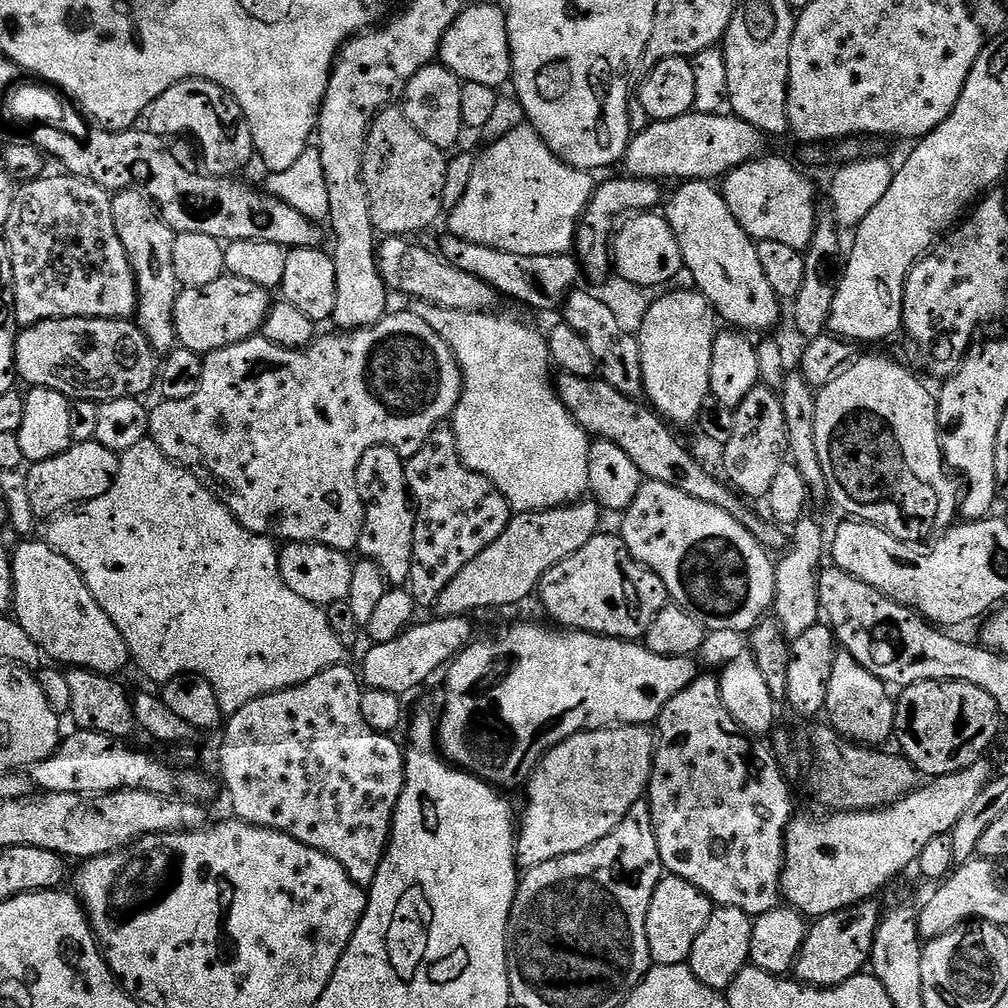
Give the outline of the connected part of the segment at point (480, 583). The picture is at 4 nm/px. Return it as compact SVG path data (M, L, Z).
M591 498L541 512L515 513L506 530L502 530L502 538L486 546L478 558L466 562L450 581L450 586L442 590L434 605L435 615L440 618L471 617L472 612L480 612L483 608L512 608L522 603L531 592L533 595L539 589L544 575L554 570L558 562L566 562L570 554L578 554L578 550L601 531L600 515L600 505Z

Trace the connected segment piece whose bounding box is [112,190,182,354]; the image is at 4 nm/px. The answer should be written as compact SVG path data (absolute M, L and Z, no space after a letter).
M129 190L112 196L112 213L118 238L126 246L132 269L136 275L136 315L134 323L140 327L150 346L158 354L167 354L177 347L174 326L174 306L182 289L174 274L174 242L177 233L160 216L152 202L140 192Z

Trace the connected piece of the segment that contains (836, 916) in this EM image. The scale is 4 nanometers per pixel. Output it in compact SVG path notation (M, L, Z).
M875 899L864 900L853 908L831 912L811 921L802 950L794 965L794 976L809 988L833 988L861 975L869 967L882 908Z

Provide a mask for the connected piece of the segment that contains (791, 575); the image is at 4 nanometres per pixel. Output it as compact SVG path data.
M811 518L797 522L791 529L790 543L784 554L785 556L781 560L775 561L776 602L774 616L779 620L784 635L788 637L789 641L793 641L802 634L806 634L806 630L810 630L810 626L821 623L822 620L820 603L818 602L818 582L822 565L825 563L823 560L826 560L826 532L824 536L823 526Z

